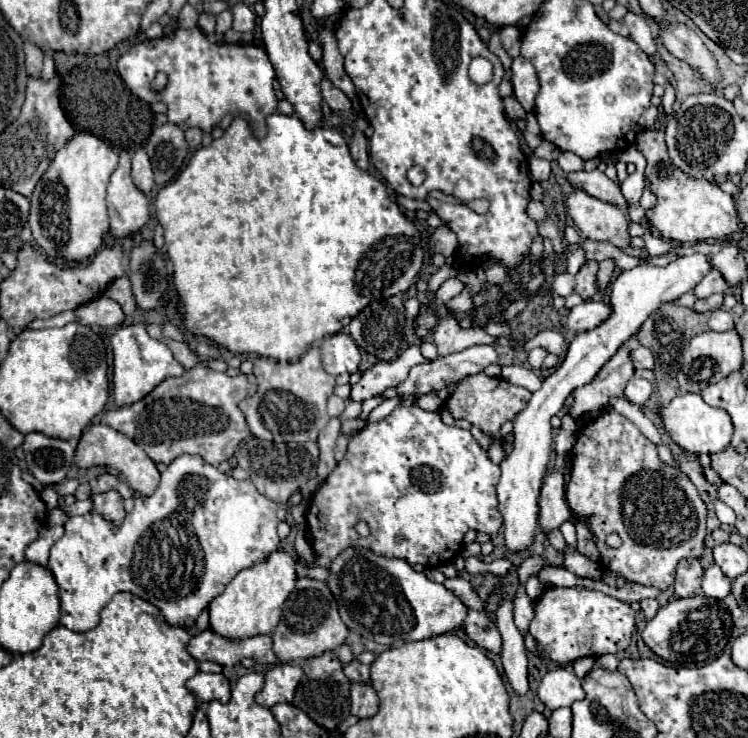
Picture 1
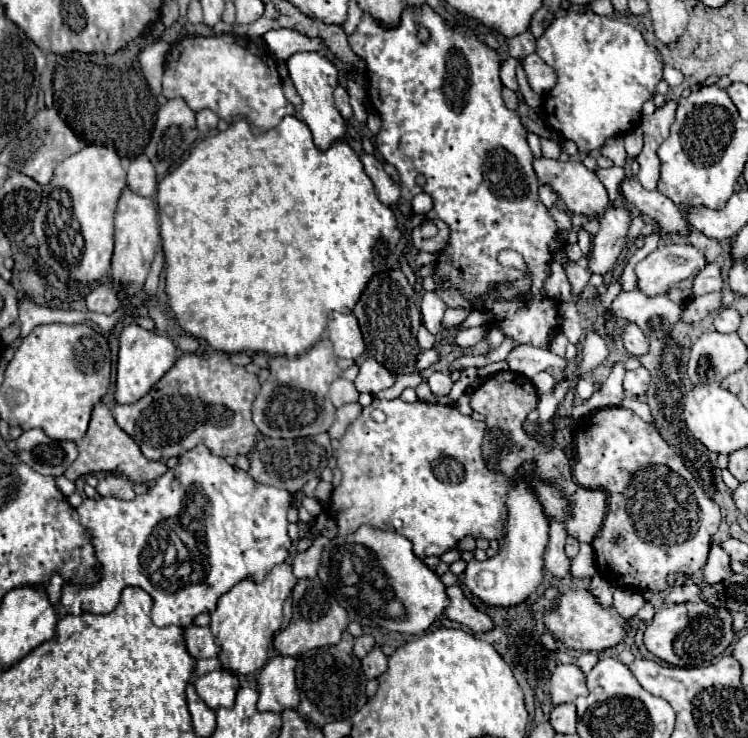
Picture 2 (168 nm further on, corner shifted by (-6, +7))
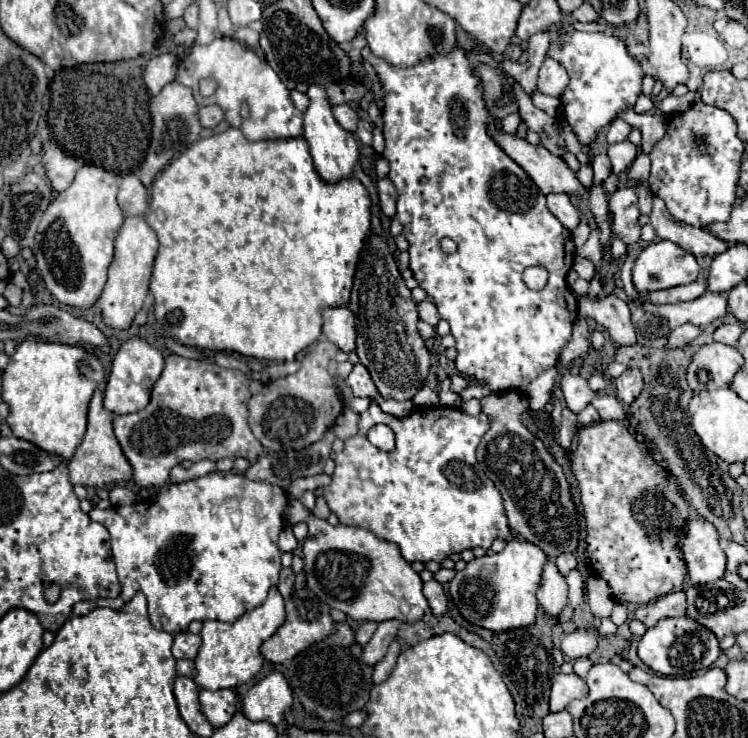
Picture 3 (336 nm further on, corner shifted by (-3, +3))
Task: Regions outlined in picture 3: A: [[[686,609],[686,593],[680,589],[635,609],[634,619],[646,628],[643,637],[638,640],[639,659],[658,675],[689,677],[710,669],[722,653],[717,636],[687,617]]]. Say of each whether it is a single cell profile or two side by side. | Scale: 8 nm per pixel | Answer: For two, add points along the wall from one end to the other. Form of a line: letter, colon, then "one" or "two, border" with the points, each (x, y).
A: two, border (685, 616), (662, 618), (654, 625), (646, 628)

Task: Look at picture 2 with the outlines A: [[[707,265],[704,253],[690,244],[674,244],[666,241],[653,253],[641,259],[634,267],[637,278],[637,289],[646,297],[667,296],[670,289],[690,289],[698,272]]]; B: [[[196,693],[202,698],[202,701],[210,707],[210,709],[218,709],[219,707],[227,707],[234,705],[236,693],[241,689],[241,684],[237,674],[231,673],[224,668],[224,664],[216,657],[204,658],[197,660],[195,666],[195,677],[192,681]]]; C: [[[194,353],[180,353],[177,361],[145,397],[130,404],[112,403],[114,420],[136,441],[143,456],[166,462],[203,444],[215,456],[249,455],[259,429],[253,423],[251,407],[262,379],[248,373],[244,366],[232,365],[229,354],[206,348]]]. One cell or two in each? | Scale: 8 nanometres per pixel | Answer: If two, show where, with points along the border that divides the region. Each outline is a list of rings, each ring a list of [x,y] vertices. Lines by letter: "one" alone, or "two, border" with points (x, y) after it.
A: one
B: two, border (224, 668), (210, 670), (195, 677)
C: one

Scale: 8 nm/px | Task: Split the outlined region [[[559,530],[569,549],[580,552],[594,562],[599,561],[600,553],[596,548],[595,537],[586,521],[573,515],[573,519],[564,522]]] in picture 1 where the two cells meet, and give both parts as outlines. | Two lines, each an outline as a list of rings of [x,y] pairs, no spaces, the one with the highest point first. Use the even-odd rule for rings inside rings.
[[[573,515],[572,521],[576,529],[577,551],[586,556],[586,558],[598,562],[600,553],[597,551],[595,537],[588,527],[588,523],[575,515]]]
[[[573,521],[564,522],[559,530],[569,549],[577,551],[577,535]]]

